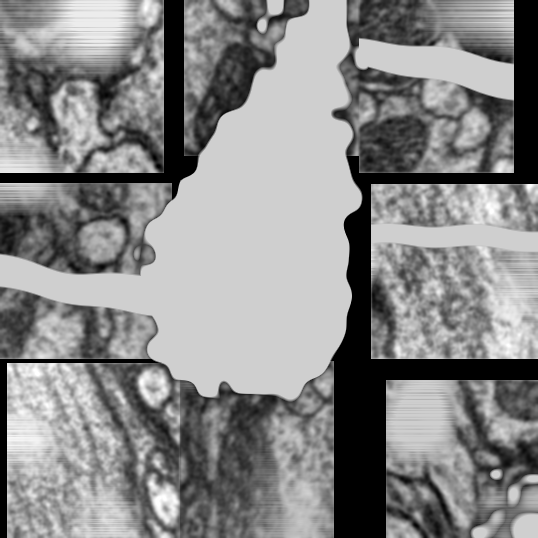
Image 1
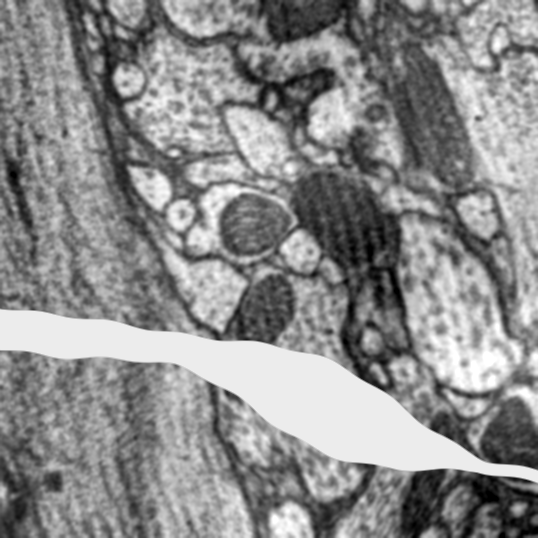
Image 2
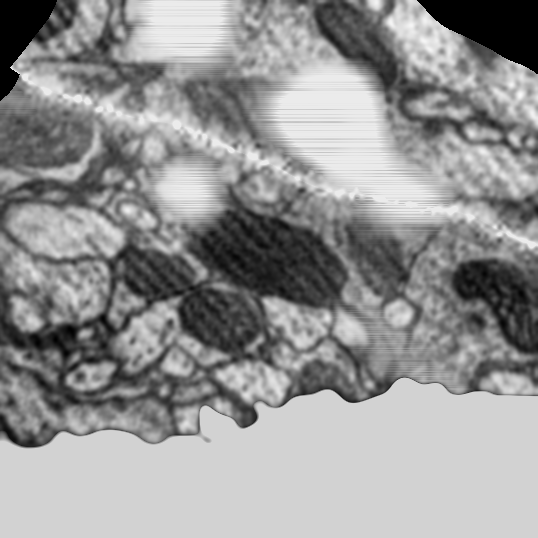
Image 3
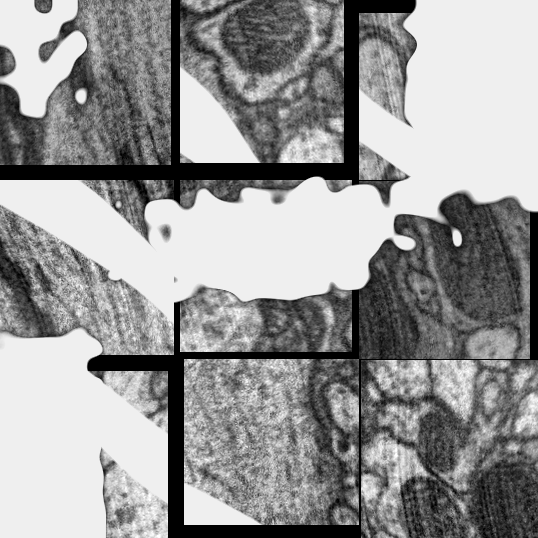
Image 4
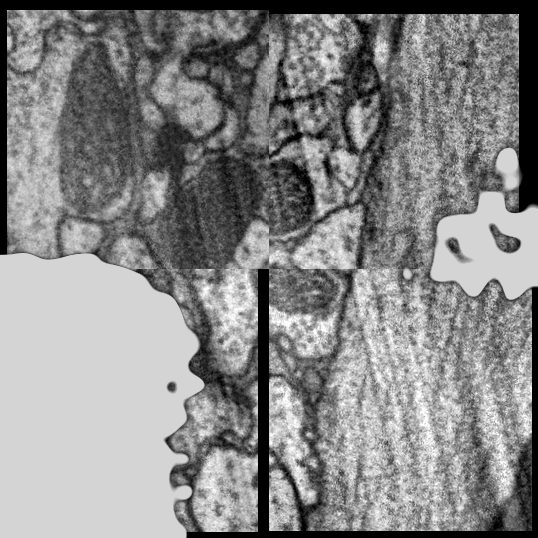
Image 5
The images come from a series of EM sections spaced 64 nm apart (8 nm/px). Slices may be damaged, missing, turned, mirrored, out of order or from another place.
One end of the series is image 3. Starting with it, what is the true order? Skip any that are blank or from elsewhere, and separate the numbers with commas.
3, 4, 1, 5, 2

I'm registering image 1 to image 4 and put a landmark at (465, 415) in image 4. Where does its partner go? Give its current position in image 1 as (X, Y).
(463, 498)

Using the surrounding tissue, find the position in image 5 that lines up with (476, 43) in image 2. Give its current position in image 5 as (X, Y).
(28, 35)

